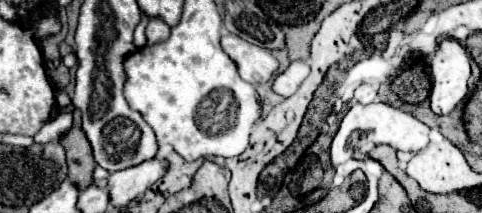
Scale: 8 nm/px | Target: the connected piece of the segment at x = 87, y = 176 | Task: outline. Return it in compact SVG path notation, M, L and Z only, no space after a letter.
M80 118L74 120L72 130L60 140L60 144L66 150L66 164L68 164L68 176L74 186L80 190L88 188L92 184L92 170L94 170L94 160L92 160L92 148L80 128Z

